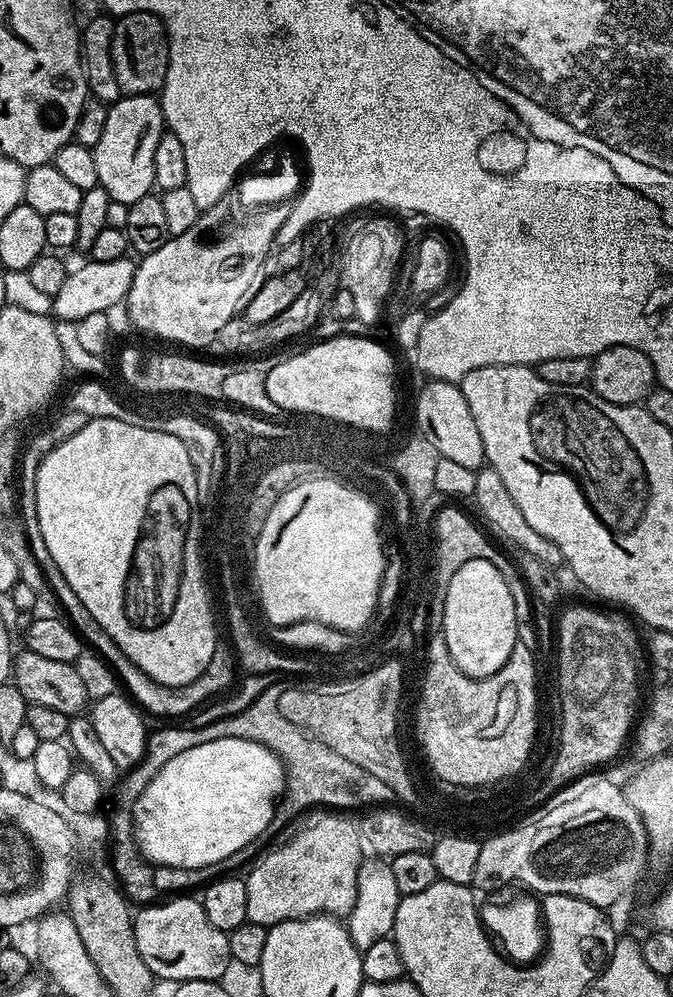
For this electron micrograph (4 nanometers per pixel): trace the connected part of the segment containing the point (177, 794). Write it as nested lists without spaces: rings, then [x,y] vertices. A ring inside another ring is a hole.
[[[220,738],[214,742],[203,743],[200,746],[193,746],[190,750],[185,750],[182,754],[175,755],[170,759],[166,766],[162,766],[158,770],[158,774],[154,774],[154,778],[150,778],[150,786],[146,786],[146,790],[142,790],[142,794],[136,799],[135,806],[132,807],[133,814],[132,824],[136,832],[136,845],[140,848],[140,853],[148,860],[148,863],[162,867],[172,868],[202,868],[210,867],[215,864],[229,860],[238,850],[249,846],[250,842],[263,837],[267,828],[277,819],[276,805],[281,799],[286,783],[286,769],[283,760],[276,753],[271,752],[266,746],[262,746],[256,741],[248,741],[246,738]]]

